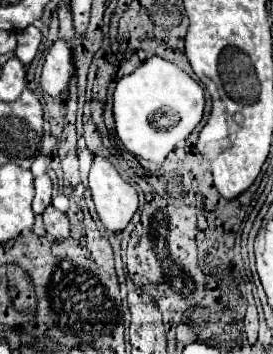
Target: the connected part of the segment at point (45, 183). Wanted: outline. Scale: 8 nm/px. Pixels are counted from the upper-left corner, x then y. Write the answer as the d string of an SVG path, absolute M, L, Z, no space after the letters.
M49 175L35 177L35 199L33 199L33 211L37 215L43 215L45 207L51 203L51 179Z

